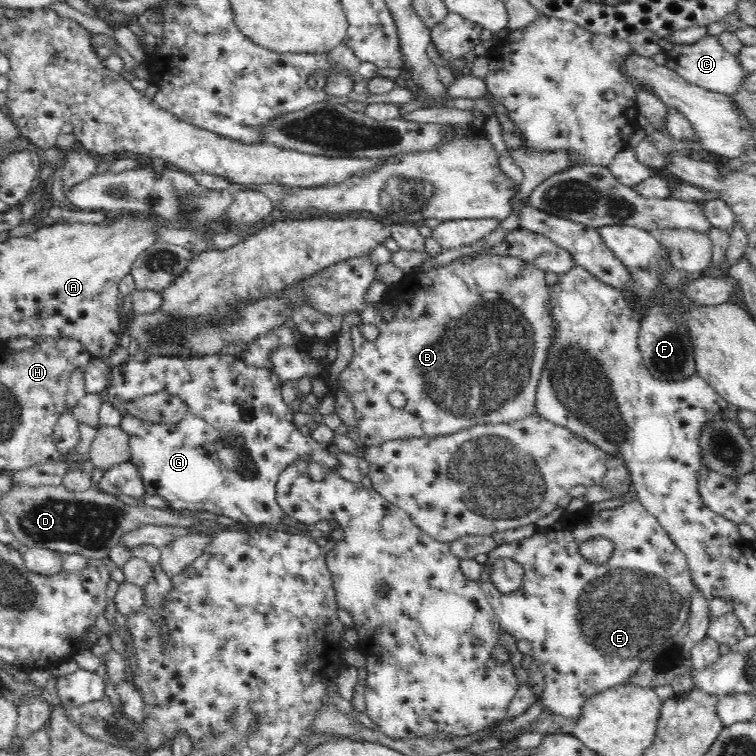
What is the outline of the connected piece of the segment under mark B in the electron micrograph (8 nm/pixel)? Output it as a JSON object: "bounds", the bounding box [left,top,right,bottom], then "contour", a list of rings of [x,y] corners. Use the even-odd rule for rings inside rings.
{"bounds":[294,255,558,446],"contour":[[[368,255],[362,257],[354,257],[344,260],[338,264],[325,268],[322,272],[302,282],[298,282],[294,287],[304,287],[304,291],[308,293],[310,299],[310,306],[317,311],[333,316],[342,316],[344,318],[350,313],[358,313],[362,323],[373,324],[379,330],[379,335],[374,340],[368,340],[363,336],[358,325],[352,325],[349,329],[351,335],[351,344],[353,354],[350,363],[342,371],[342,380],[338,379],[337,386],[344,387],[348,393],[351,394],[352,401],[355,406],[355,417],[358,421],[358,440],[364,446],[377,445],[386,442],[387,440],[422,438],[423,440],[434,439],[438,436],[446,436],[454,434],[465,428],[470,428],[476,424],[488,425],[498,423],[510,423],[514,420],[521,420],[534,414],[536,412],[536,394],[538,392],[538,384],[540,383],[550,348],[556,340],[556,326],[558,321],[554,319],[552,313],[552,295],[550,295],[550,286],[546,282],[546,271],[538,268],[534,263],[524,262],[513,256],[477,256],[468,255],[460,257],[450,262],[450,264],[432,267],[426,272],[421,272],[418,275],[413,272],[406,272],[404,279],[400,283],[390,285],[388,290],[388,297],[384,297],[379,302],[367,302],[364,298],[370,284],[375,279],[376,268],[378,264],[370,261]],[[390,304],[394,308],[394,318],[391,322],[383,319],[382,310],[380,306]],[[392,392],[402,392],[402,396],[406,398],[407,402],[403,408],[395,408],[388,401],[388,395]]]}

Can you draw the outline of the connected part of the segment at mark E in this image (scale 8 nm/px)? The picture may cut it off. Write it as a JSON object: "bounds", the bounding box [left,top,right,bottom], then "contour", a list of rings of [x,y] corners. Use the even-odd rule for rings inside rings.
{"bounds":[480,498,694,724],"contour":[[[630,498],[626,500],[623,506],[618,508],[612,508],[610,510],[598,510],[590,509],[588,505],[583,505],[581,509],[575,513],[566,513],[564,517],[556,521],[552,526],[546,527],[544,530],[538,530],[534,536],[526,538],[524,540],[518,540],[510,544],[497,545],[494,550],[488,553],[488,559],[482,565],[482,576],[480,576],[480,589],[486,595],[486,599],[489,600],[492,609],[495,611],[496,617],[500,628],[504,632],[508,632],[517,641],[528,640],[533,645],[534,660],[538,660],[540,667],[546,671],[545,687],[539,694],[539,703],[542,705],[542,709],[546,712],[554,713],[554,715],[564,716],[566,719],[570,719],[572,723],[576,724],[580,721],[582,716],[582,710],[585,708],[584,704],[594,698],[596,694],[604,692],[604,690],[612,688],[619,684],[626,684],[626,679],[638,668],[639,662],[642,659],[646,659],[648,654],[652,653],[656,646],[662,644],[666,640],[670,640],[675,633],[680,632],[682,627],[688,622],[691,610],[691,594],[694,588],[694,584],[691,581],[690,569],[687,565],[687,558],[683,552],[676,546],[676,543],[669,537],[667,532],[661,527],[658,519],[652,516],[639,500]],[[598,535],[604,535],[610,540],[614,541],[614,556],[608,560],[608,564],[602,564],[602,566],[596,566],[592,562],[586,562],[582,556],[578,556],[578,545],[581,542],[587,541],[597,537]],[[500,557],[508,557],[517,563],[522,564],[524,567],[524,581],[522,587],[515,592],[504,594],[494,586],[494,582],[490,580],[490,574],[488,571],[495,563],[496,559]]]}

